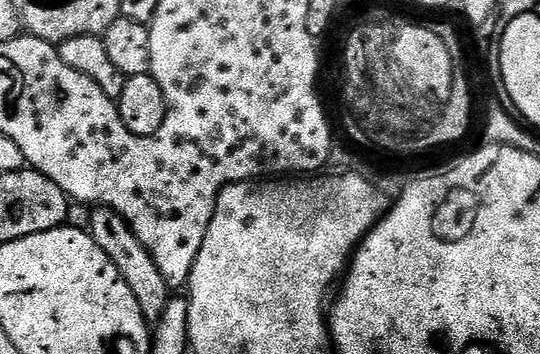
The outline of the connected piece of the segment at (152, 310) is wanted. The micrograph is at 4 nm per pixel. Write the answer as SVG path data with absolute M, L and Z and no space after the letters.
M99 207L92 209L92 227L90 230L94 243L106 251L106 259L118 267L122 279L126 279L126 287L134 291L134 299L138 299L138 307L142 307L142 315L149 323L155 323L162 319L170 300L170 290L166 279L162 279L162 271L158 271L156 264L150 259L146 247L138 243L134 231L122 218L110 211Z

